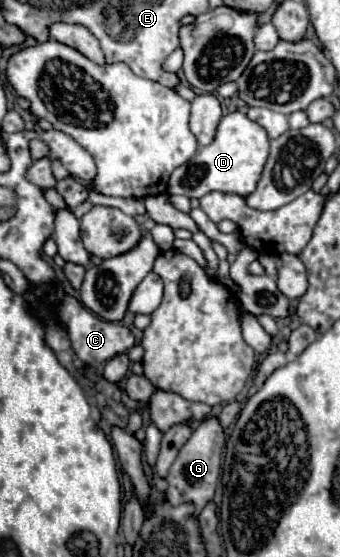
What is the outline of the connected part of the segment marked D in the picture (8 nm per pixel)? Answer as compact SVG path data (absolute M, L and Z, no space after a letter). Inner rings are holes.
M231 112L221 118L215 140L209 146L199 148L187 164L179 166L171 174L167 184L167 194L201 198L217 190L217 192L249 196L259 182L267 156L269 156L269 138L265 128L249 120L243 112Z

